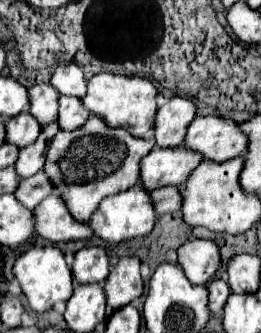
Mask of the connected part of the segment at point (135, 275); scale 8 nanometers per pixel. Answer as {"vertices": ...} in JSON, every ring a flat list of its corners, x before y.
{"vertices":[[136,256,120,258,104,282,108,306,112,310,118,310,138,298,142,290,144,284,140,278,140,260]]}

